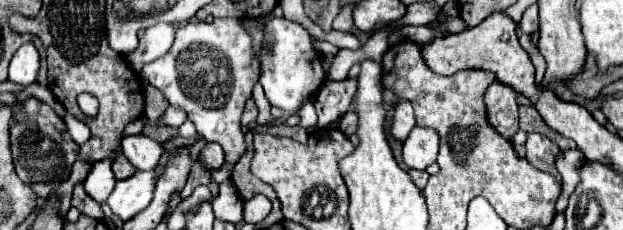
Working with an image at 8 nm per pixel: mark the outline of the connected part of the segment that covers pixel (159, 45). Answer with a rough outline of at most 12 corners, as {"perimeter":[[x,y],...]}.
{"perimeter":[[171,24],[145,30],[133,54],[125,54],[139,74],[145,62],[169,52],[175,38]]}

